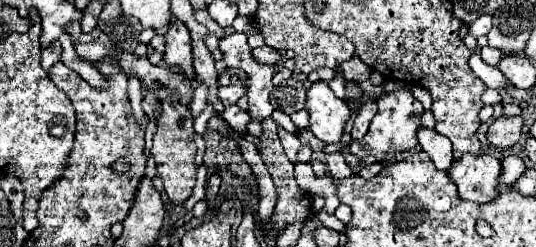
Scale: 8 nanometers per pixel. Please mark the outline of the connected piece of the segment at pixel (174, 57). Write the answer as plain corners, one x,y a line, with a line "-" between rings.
171,22
169,32
165,34
165,54
163,60
165,64
171,66
179,66
181,74
195,82
195,70
193,70
193,56
191,56
191,38
189,38
189,30
187,26
183,26
181,22

